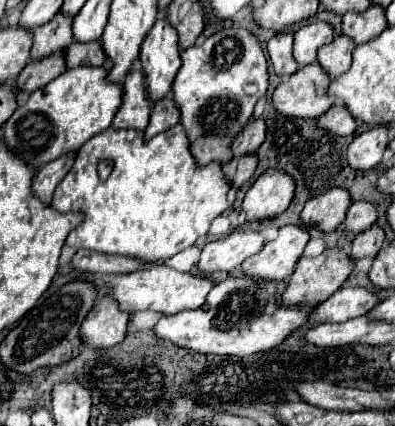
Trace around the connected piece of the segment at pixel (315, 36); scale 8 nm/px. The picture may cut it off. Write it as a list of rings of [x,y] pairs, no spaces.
[[[317,21],[301,27],[295,33],[293,41],[293,59],[299,63],[299,67],[315,63],[315,51],[327,43],[331,43],[335,37],[333,27],[329,23]]]

